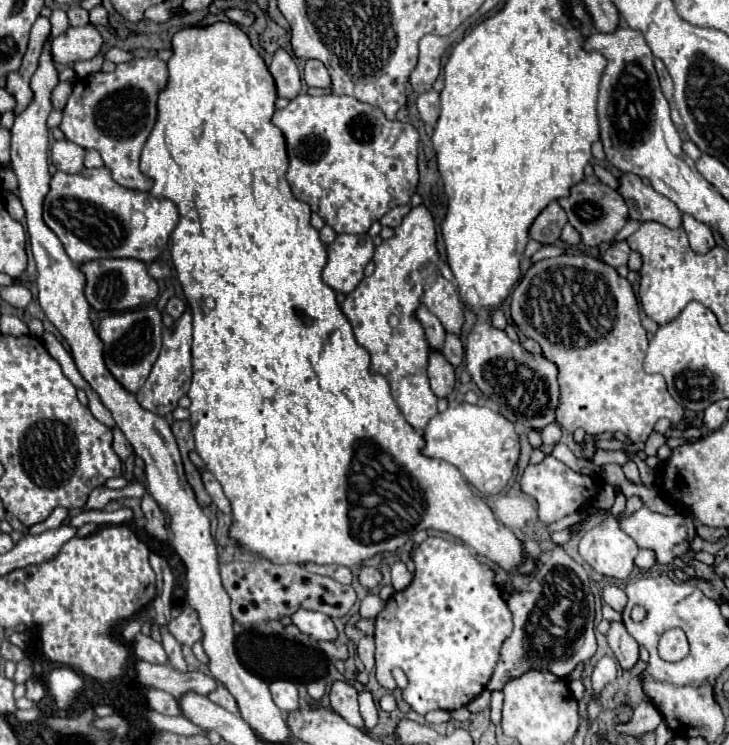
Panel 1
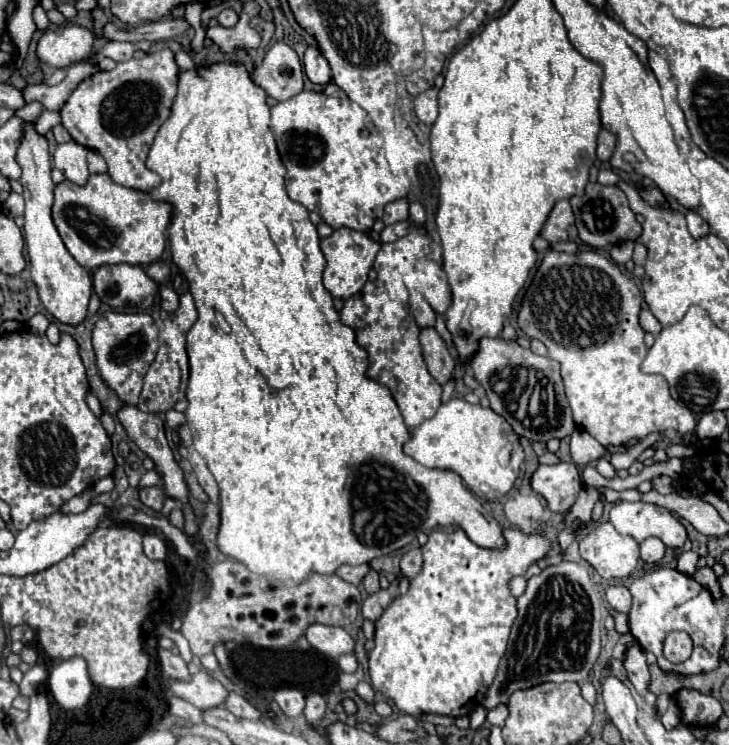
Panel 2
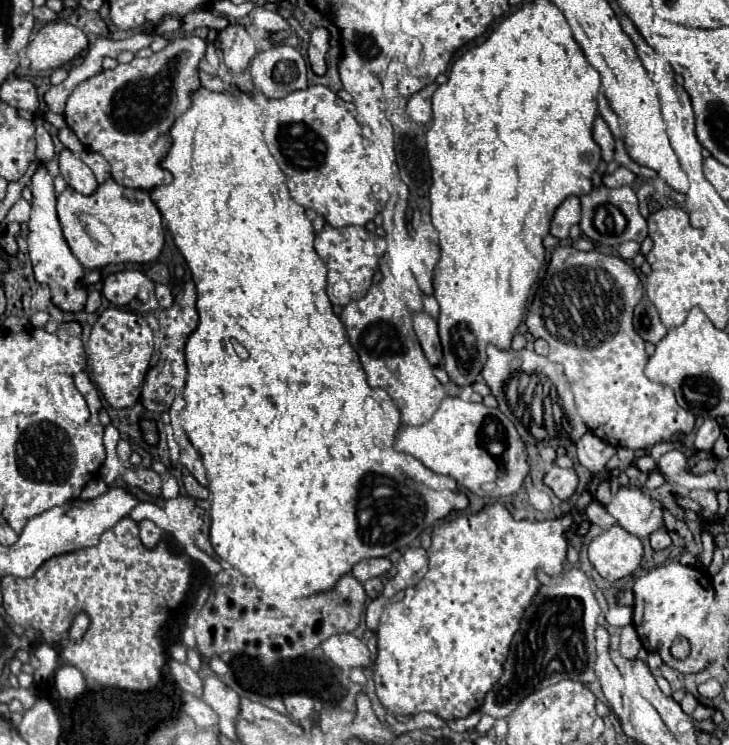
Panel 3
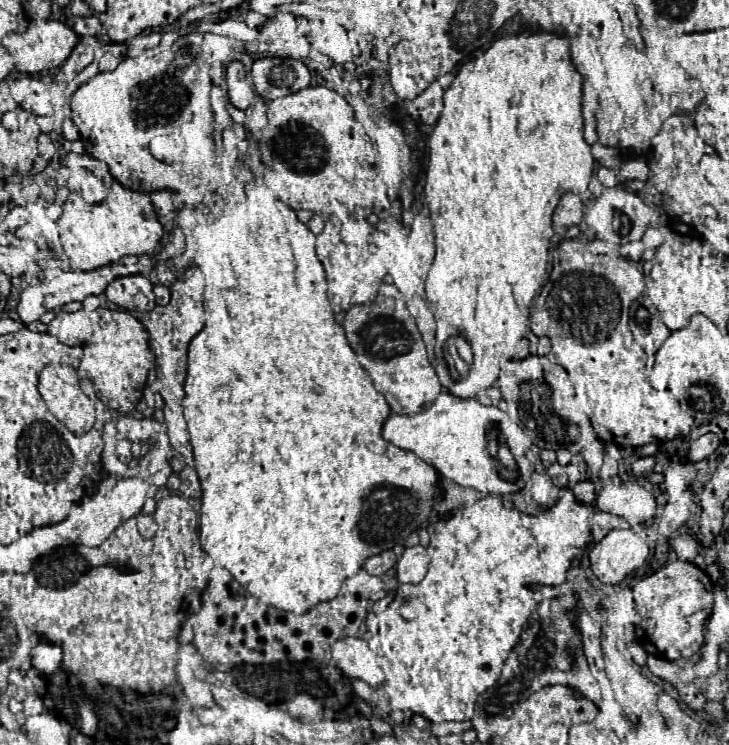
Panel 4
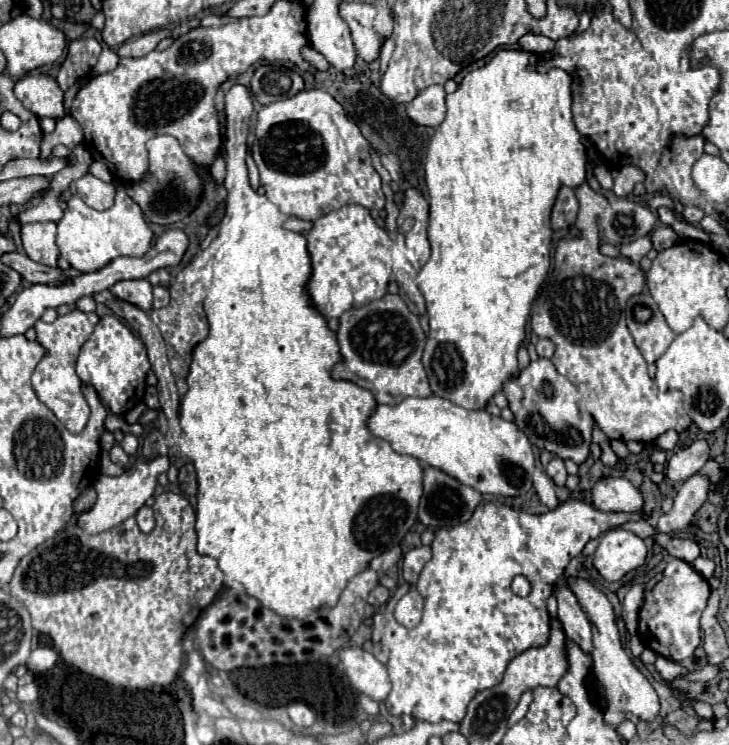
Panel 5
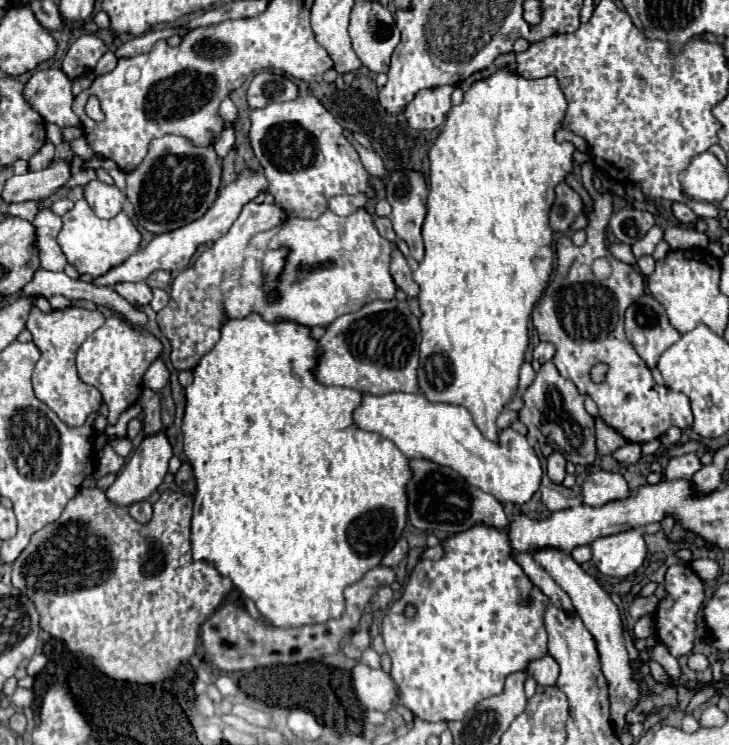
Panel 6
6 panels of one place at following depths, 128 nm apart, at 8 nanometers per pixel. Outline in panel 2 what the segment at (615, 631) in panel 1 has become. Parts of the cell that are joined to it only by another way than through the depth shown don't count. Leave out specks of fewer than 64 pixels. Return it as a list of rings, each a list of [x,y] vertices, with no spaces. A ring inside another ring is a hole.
[[[634,644],[634,646],[628,648],[626,660],[624,660],[624,668],[626,668],[626,672],[628,672],[628,680],[630,680],[632,686],[638,690],[638,694],[644,696],[644,700],[656,710],[656,694],[652,694],[652,692],[648,690],[650,672],[648,672],[644,648],[640,648],[640,644]]]

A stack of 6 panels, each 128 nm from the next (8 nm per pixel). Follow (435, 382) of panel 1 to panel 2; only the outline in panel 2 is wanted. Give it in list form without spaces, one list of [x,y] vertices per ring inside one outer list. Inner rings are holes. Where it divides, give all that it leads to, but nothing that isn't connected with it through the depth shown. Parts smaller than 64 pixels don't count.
[[[422,328],[420,330],[420,346],[424,352],[424,362],[428,366],[428,372],[440,382],[448,382],[454,370],[454,358],[450,356],[444,340],[434,328]]]

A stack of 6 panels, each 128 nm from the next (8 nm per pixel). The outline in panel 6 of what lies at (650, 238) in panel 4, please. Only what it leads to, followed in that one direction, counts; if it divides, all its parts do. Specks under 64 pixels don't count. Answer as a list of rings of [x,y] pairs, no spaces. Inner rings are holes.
[[[668,228],[664,234],[664,240],[670,244],[672,250],[688,250],[688,248],[706,248],[712,238],[708,234],[696,232],[694,228]]]

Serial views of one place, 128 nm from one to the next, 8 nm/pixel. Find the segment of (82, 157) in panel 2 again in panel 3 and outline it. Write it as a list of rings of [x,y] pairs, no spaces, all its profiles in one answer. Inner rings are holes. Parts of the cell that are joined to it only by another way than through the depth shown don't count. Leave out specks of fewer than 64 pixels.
[[[62,150],[58,154],[60,160],[60,174],[62,178],[68,182],[68,186],[72,186],[76,192],[80,194],[92,194],[98,186],[92,170],[70,150]]]

